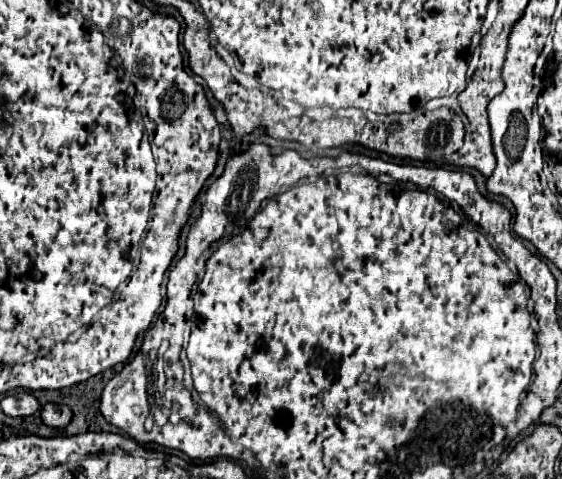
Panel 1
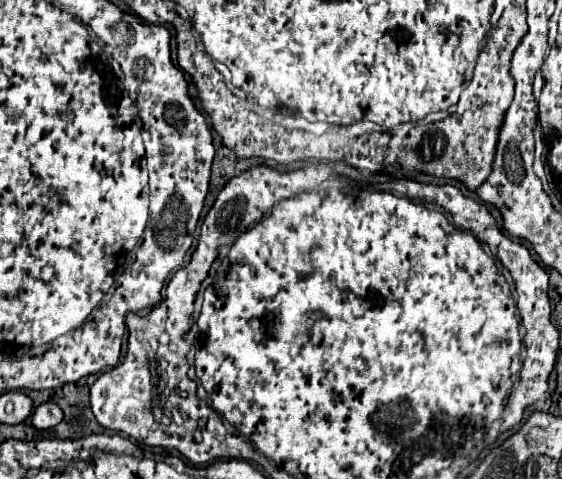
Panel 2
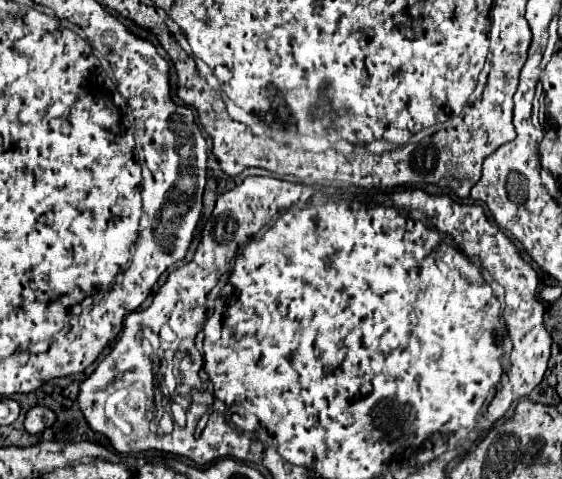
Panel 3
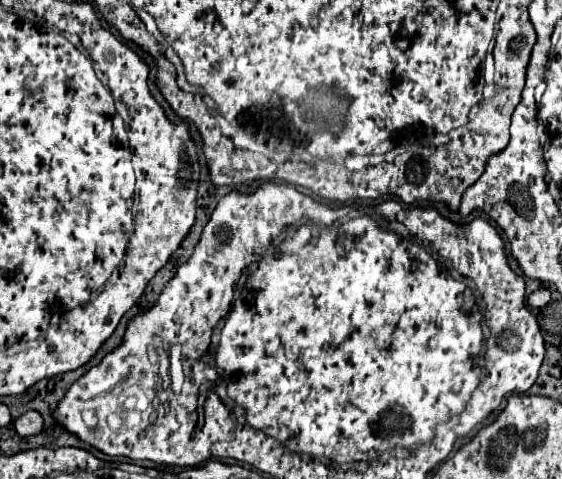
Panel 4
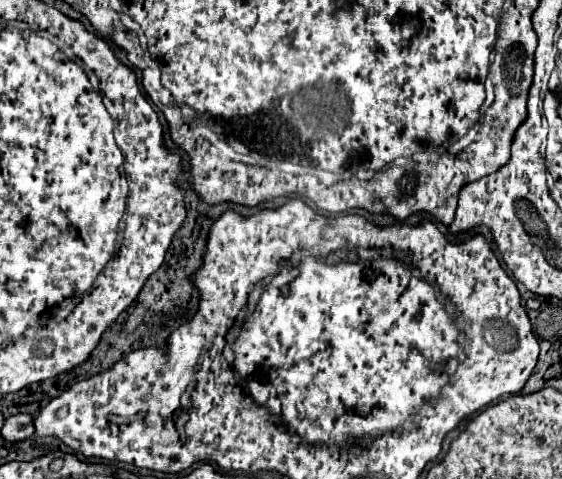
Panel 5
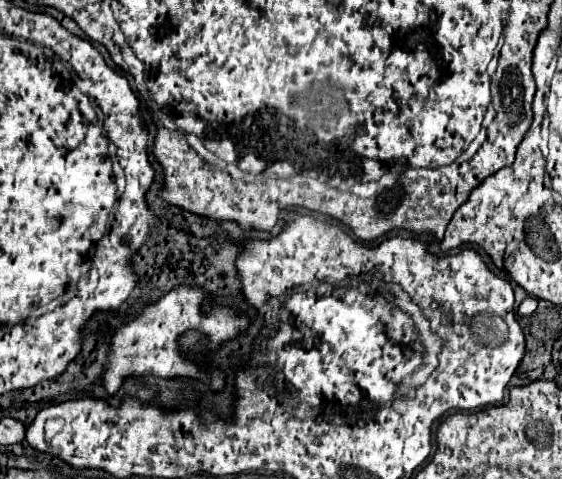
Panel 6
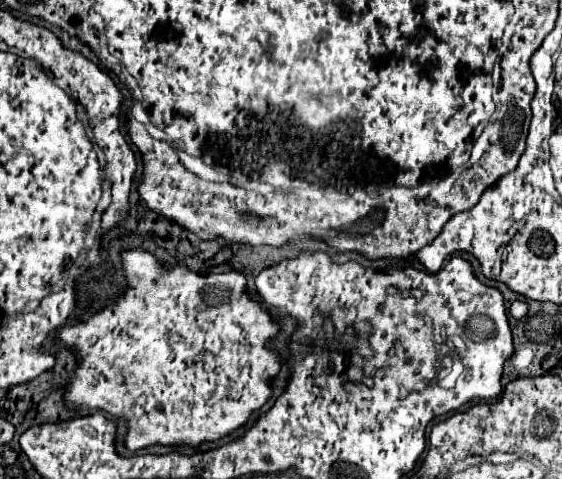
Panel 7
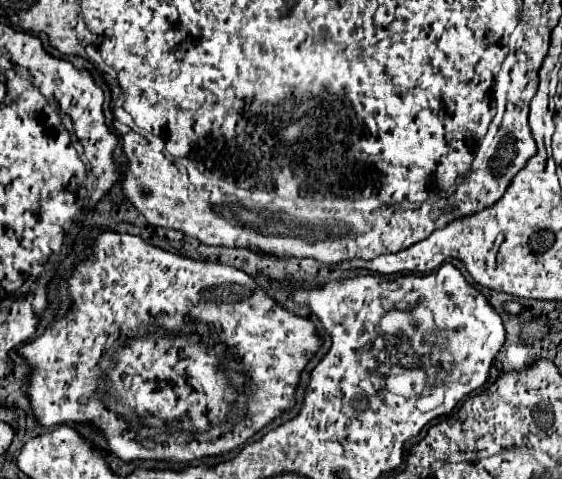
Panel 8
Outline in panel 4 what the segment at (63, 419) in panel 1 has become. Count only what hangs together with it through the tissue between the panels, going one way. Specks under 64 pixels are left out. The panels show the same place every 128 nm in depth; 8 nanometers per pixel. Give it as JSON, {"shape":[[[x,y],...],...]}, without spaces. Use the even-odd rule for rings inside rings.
{"shape":[[[30,410],[30,412],[22,414],[22,416],[14,422],[14,426],[16,426],[16,432],[18,432],[20,436],[28,438],[28,436],[40,434],[40,430],[42,430],[42,426],[44,426],[44,420],[42,420],[40,412]]]}

